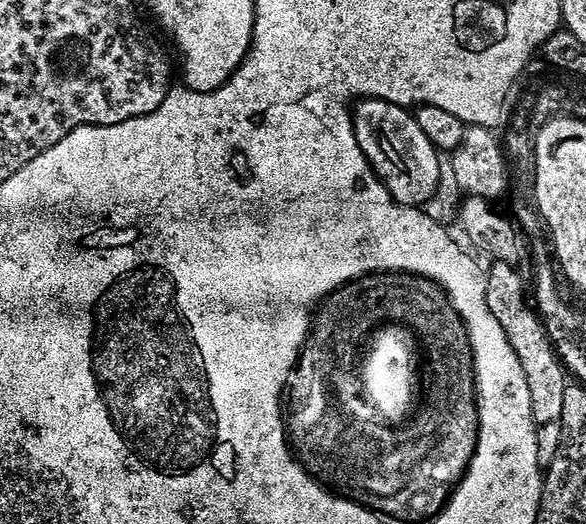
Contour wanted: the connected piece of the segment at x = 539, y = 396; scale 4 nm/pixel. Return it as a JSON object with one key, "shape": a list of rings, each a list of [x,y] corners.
{"shape":[[[494,261],[491,269],[486,273],[486,302],[488,311],[496,315],[500,327],[504,327],[504,335],[516,351],[516,359],[524,369],[524,379],[528,381],[528,399],[532,407],[532,419],[536,429],[536,443],[539,454],[549,459],[561,435],[561,408],[563,406],[564,391],[568,384],[567,370],[555,353],[550,337],[546,333],[543,320],[532,308],[528,299],[528,289],[522,286],[522,277],[515,266],[505,261]]]}

